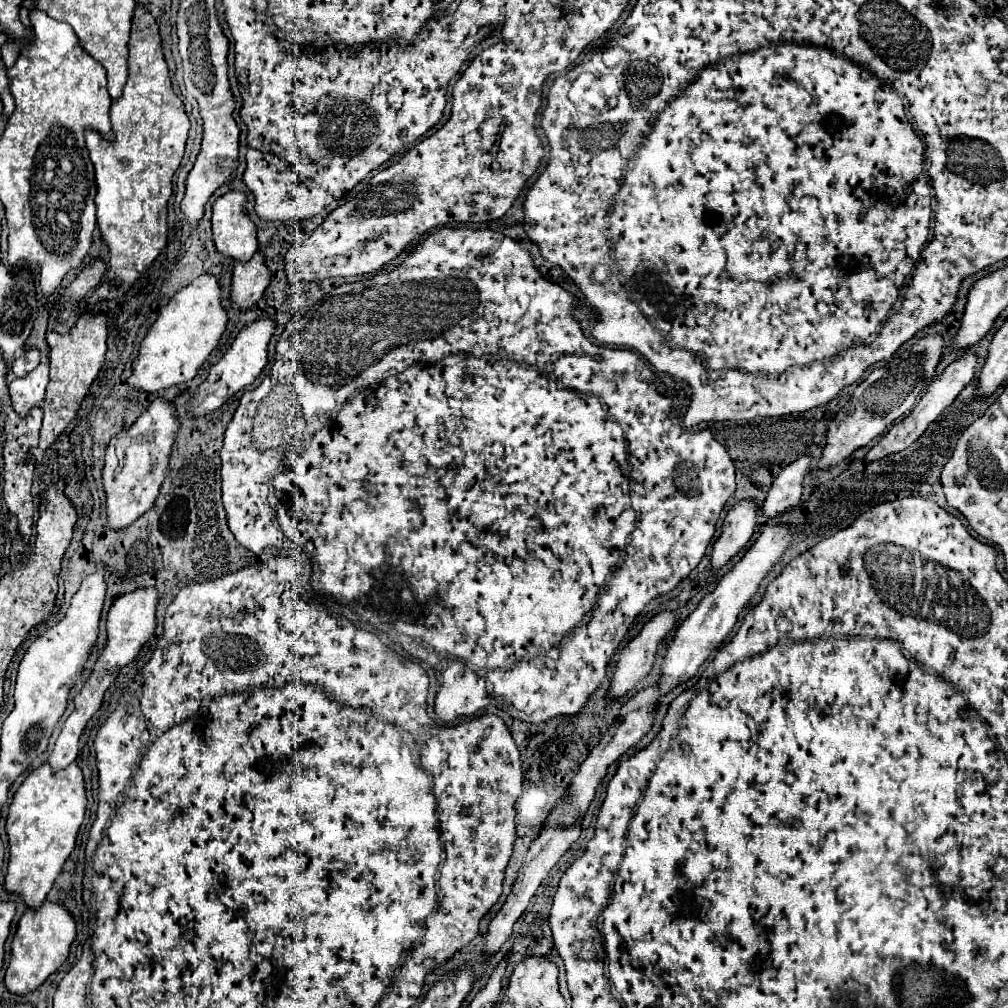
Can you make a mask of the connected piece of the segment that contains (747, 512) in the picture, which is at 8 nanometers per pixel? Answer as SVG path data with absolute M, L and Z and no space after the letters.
M740 500L738 504L734 504L722 524L722 534L714 544L714 552L712 552L712 566L720 568L724 566L728 560L732 560L752 538L754 528L756 528L756 520L758 520L758 504L754 500Z

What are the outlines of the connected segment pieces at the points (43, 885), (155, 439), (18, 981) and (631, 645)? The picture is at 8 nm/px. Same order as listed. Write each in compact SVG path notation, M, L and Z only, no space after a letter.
M76 762L58 772L50 770L48 764L42 764L30 772L16 790L6 818L10 864L4 888L8 892L22 894L30 908L38 908L46 900L54 880L62 872L64 862L74 852L76 836L84 822L86 804L84 774Z
M156 398L128 430L110 440L102 472L110 528L124 528L154 506L158 490L164 482L164 474L168 472L178 428L180 426L174 404L166 398Z
M44 902L38 910L26 910L18 922L18 930L12 942L12 956L4 978L6 988L14 994L28 994L36 990L50 974L54 974L66 962L74 938L76 918L64 904Z
M664 610L648 620L640 634L624 646L608 692L612 698L620 698L630 692L650 672L656 660L658 644L668 636L668 632L674 630L674 626L676 614L672 610Z

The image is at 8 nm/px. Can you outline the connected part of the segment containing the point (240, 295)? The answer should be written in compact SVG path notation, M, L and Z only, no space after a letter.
M256 252L248 262L234 262L232 272L232 302L240 304L244 310L252 308L270 284L270 270L266 266L264 254Z

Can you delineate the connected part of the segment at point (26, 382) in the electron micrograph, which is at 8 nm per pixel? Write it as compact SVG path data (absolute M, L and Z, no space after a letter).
M42 350L40 368L36 368L26 378L20 378L16 382L12 380L12 384L8 386L10 398L12 398L12 408L16 410L16 414L20 414L24 418L30 414L32 408L42 406L46 386L48 386L48 352Z

